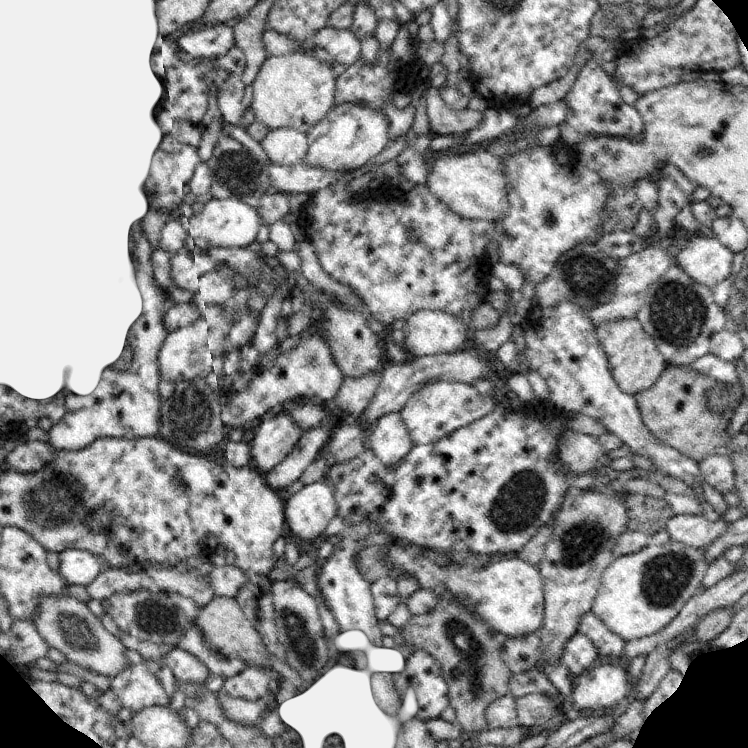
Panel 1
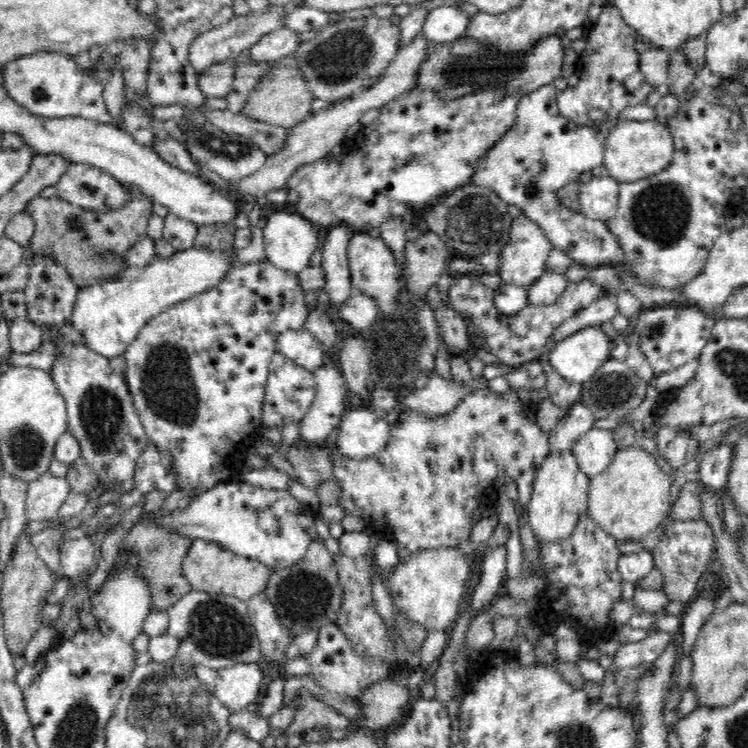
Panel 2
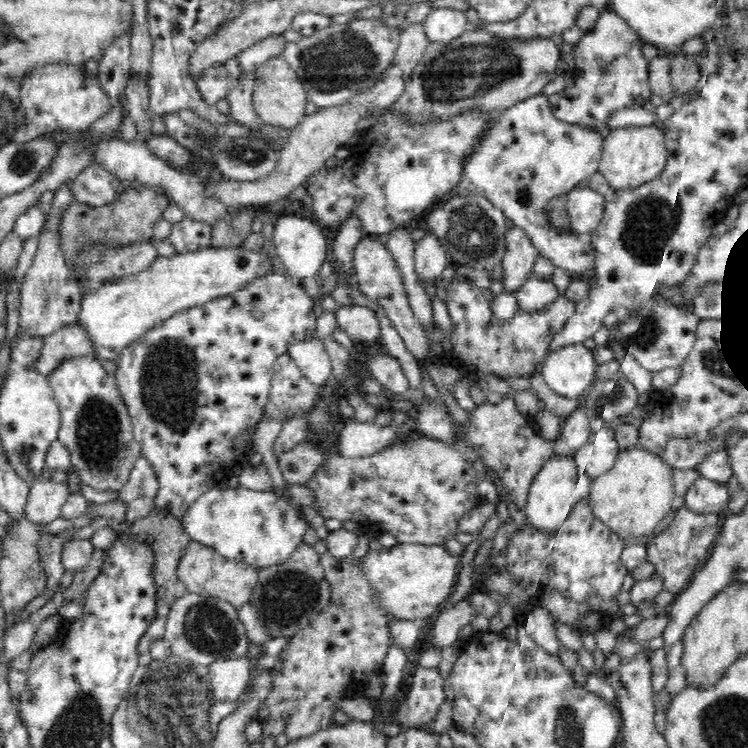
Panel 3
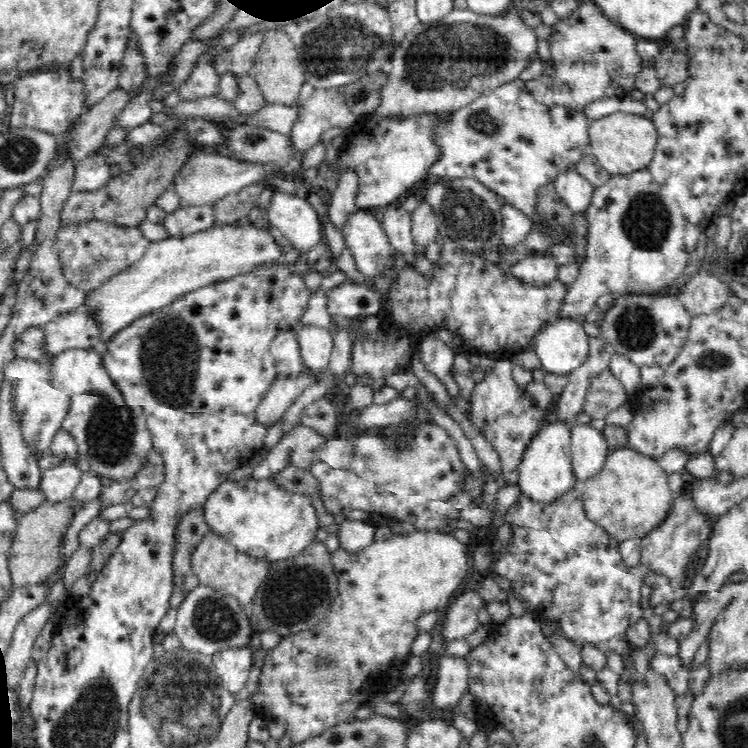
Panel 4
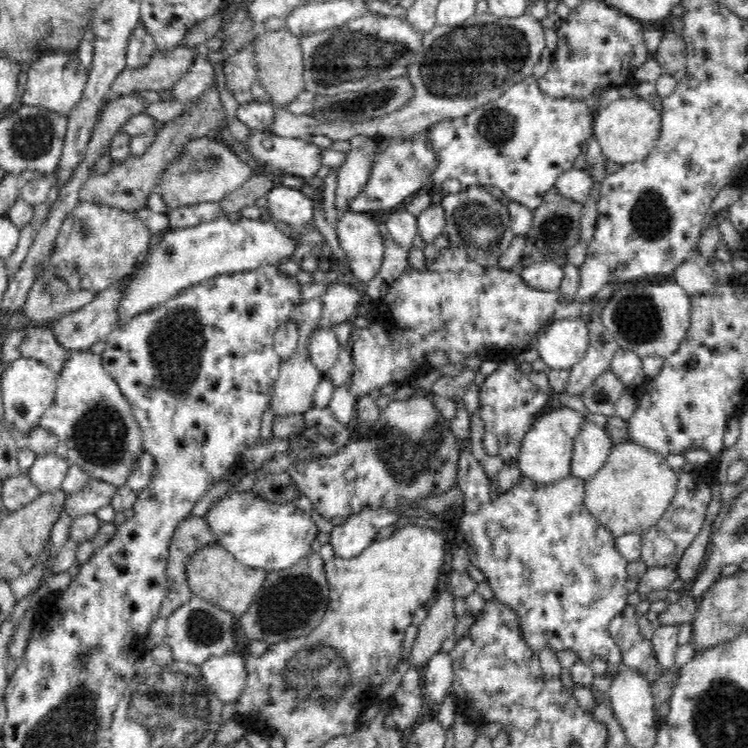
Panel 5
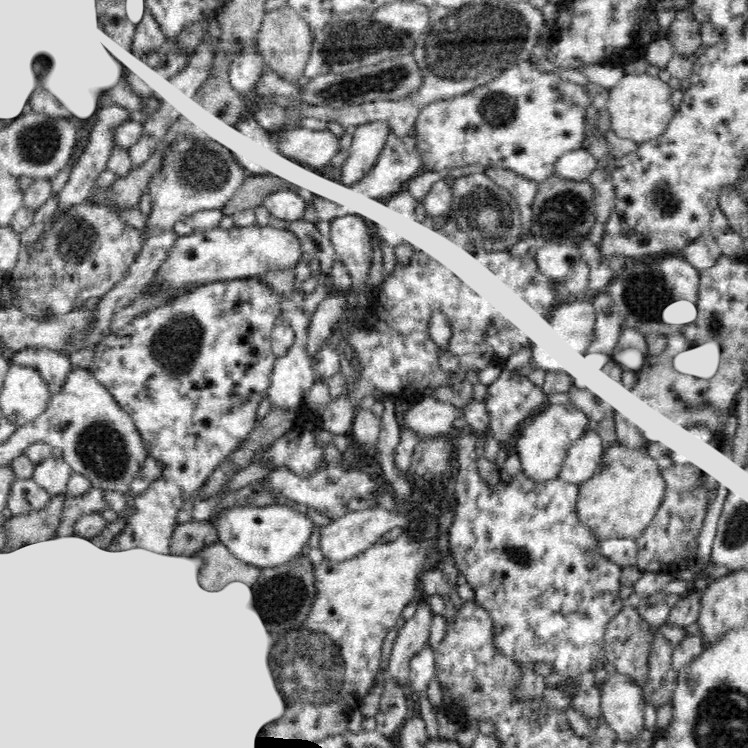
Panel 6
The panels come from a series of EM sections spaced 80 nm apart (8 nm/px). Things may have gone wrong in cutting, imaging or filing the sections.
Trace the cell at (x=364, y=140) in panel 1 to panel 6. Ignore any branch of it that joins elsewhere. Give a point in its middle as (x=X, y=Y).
(x=543, y=450)

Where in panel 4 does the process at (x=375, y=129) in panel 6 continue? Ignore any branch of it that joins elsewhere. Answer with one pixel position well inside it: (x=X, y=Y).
(x=344, y=205)

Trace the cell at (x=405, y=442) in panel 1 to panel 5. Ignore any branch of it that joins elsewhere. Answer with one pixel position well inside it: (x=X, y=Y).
(x=323, y=347)

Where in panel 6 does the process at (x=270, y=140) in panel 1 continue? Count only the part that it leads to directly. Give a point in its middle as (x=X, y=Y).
(x=585, y=459)

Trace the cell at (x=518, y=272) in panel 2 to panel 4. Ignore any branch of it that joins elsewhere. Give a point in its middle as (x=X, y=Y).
(x=516, y=227)

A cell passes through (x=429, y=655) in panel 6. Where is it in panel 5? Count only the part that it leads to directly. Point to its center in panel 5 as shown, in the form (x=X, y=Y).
(x=439, y=675)

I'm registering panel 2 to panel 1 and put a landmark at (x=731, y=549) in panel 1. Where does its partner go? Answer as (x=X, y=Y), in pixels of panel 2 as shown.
(x=3, y=516)

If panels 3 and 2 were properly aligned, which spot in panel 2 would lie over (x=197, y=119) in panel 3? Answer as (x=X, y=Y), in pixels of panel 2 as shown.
(x=191, y=111)

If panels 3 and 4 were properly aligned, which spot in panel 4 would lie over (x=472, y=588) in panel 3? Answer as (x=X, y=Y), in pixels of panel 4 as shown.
(x=491, y=581)

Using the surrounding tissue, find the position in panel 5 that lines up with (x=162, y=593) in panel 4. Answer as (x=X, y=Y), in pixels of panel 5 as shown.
(x=149, y=604)

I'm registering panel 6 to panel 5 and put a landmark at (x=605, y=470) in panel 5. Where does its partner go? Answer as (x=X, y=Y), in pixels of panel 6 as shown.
(x=601, y=477)

